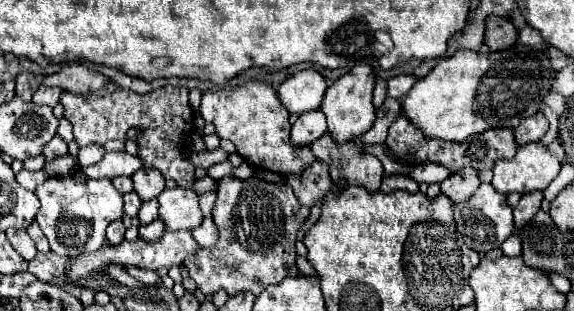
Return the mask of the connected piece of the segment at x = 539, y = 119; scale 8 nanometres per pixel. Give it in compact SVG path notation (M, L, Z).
M537 113L533 117L521 119L521 123L513 129L515 131L515 141L517 141L517 145L541 141L541 137L547 133L547 129L549 129L547 117L543 113Z

